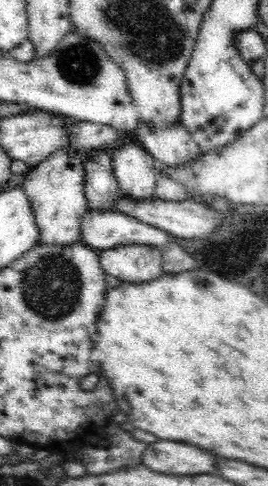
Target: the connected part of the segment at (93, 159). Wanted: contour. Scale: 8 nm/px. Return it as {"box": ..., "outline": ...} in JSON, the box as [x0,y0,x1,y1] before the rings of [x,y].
{"box":[84,151,119,211],"outline":[[[92,151],[84,157],[84,190],[88,207],[112,211],[119,184],[113,171],[112,151]]]}

